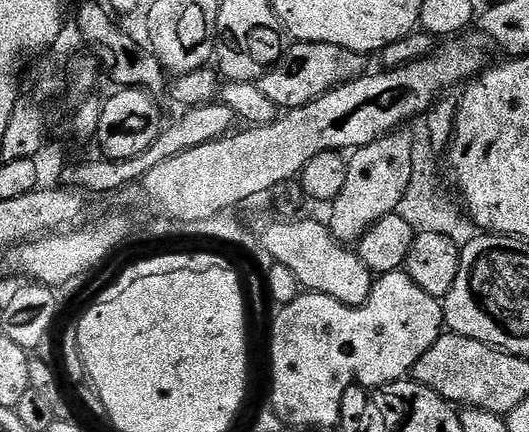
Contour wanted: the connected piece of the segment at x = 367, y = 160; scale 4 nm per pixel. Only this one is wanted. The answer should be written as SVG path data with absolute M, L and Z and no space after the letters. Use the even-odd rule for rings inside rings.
M411 130L389 131L364 147L355 148L348 159L346 185L342 193L330 204L332 211L326 218L326 226L341 243L355 244L382 217L396 214L398 203L410 186L413 164L413 140Z

